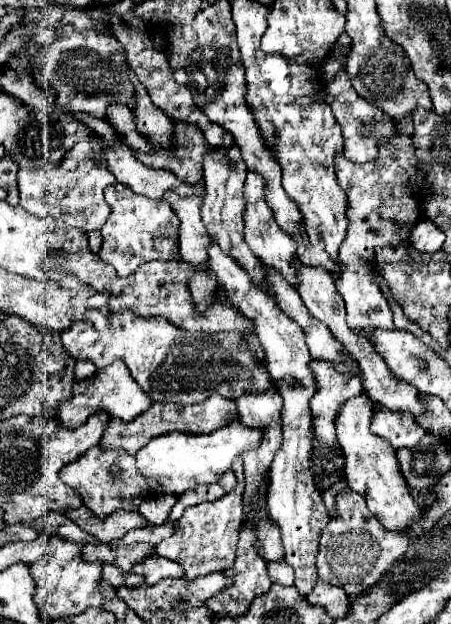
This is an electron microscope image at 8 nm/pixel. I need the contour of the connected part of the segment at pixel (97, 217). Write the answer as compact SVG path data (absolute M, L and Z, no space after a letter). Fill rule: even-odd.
M87 145L77 147L71 151L71 157L59 169L51 165L51 169L37 169L37 171L27 171L21 169L17 173L19 181L19 193L21 193L21 207L27 209L29 213L35 213L39 217L57 213L67 219L69 225L79 227L81 231L93 231L101 229L103 221L107 221L111 207L107 205L103 191L107 185L115 181L111 171L103 165L95 165L91 157L87 157Z

